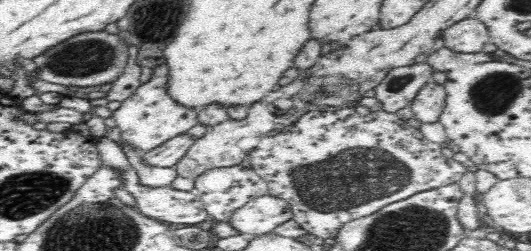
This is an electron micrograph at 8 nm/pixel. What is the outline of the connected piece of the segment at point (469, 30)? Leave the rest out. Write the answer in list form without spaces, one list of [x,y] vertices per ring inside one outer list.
[[[476,17],[457,21],[443,31],[443,44],[456,53],[480,53],[490,42],[486,24]]]

